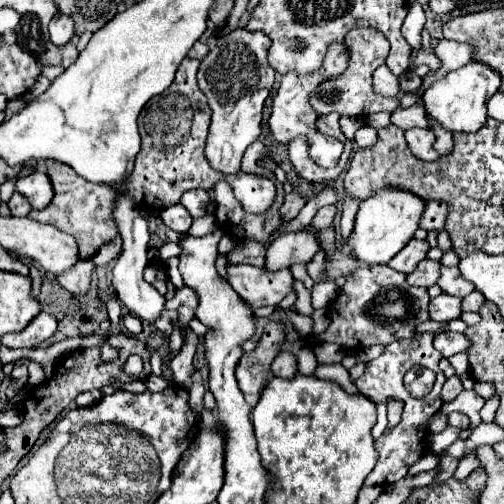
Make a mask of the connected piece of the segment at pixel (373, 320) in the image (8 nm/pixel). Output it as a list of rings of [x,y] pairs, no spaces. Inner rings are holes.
[[[357,268],[347,276],[345,286],[341,288],[337,300],[331,304],[331,324],[317,336],[319,342],[335,342],[343,348],[365,350],[375,344],[391,344],[393,340],[409,338],[417,324],[427,322],[429,294],[425,288],[415,288],[405,284],[405,274],[389,268]],[[401,316],[401,318],[399,318]]]

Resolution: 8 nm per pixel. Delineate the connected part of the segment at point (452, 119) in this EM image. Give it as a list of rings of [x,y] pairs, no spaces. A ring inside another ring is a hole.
[[[469,62],[449,74],[445,74],[441,80],[435,80],[425,92],[425,114],[431,116],[439,126],[443,126],[449,132],[477,132],[485,120],[487,120],[487,102],[497,92],[501,84],[501,78],[491,68],[485,68],[485,64]]]

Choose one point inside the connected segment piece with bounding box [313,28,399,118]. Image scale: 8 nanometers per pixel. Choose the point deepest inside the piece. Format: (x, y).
(352, 95)

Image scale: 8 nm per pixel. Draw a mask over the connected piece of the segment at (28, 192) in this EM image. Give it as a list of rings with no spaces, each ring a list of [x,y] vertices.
[[[33,172],[31,176],[17,178],[15,192],[21,192],[35,210],[45,208],[53,198],[53,186],[49,184],[49,176],[45,172]]]

